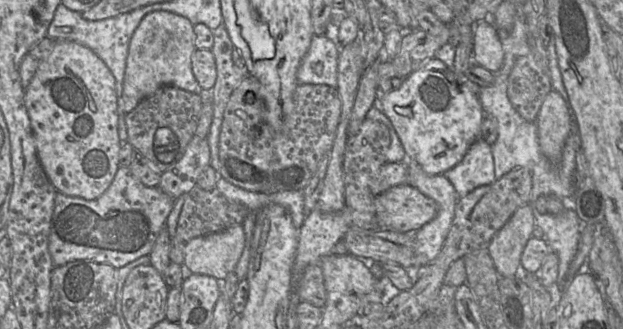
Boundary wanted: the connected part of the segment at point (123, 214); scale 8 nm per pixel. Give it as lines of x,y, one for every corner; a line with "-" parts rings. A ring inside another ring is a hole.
119,167
110,186
96,199
85,200
57,192
48,243
54,266
62,266
74,260
84,260
109,264
118,269
141,256
149,255
159,232
165,227
173,201
174,198
159,187
145,186
134,176
129,167

